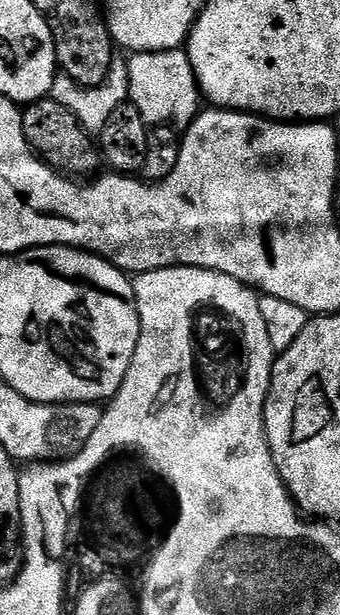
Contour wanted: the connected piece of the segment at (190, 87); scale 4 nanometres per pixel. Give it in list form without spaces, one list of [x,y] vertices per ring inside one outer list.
[[[173,48],[135,52],[125,63],[130,83],[129,103],[140,110],[140,118],[144,118],[147,126],[168,124],[179,130],[189,128],[204,104],[202,89],[199,88],[198,79],[192,70],[189,51]]]

